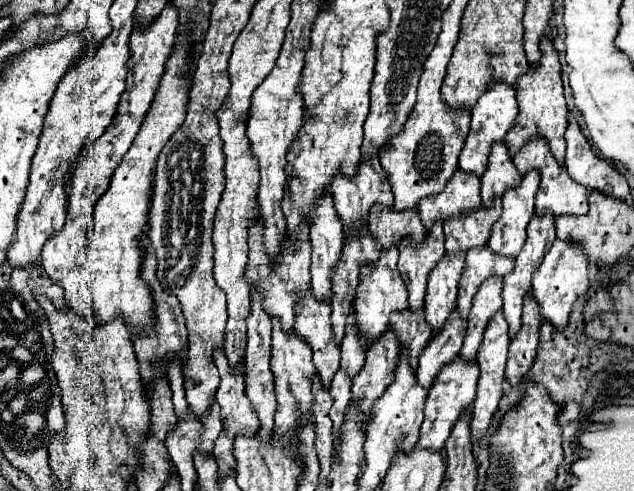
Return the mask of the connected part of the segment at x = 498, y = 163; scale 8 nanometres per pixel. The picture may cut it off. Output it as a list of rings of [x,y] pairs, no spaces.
[[[500,143],[490,153],[490,163],[486,169],[486,175],[482,175],[482,205],[490,207],[496,199],[500,199],[508,189],[514,189],[520,185],[522,175],[518,175],[518,169],[514,167],[506,145]]]

